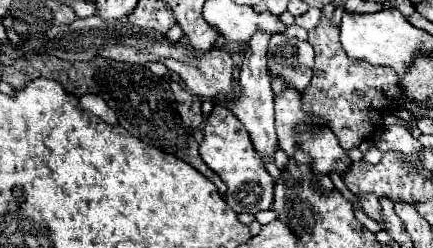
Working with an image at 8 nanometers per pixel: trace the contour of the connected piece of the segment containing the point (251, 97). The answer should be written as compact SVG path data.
M256 34L250 40L250 48L244 56L244 64L240 68L240 86L242 86L242 96L238 97L234 104L228 108L238 116L238 120L246 126L254 150L258 152L260 160L274 160L274 152L278 146L278 138L276 138L276 130L274 130L274 94L272 94L272 86L268 80L268 68L266 68L266 46L268 46L270 36L268 34Z

